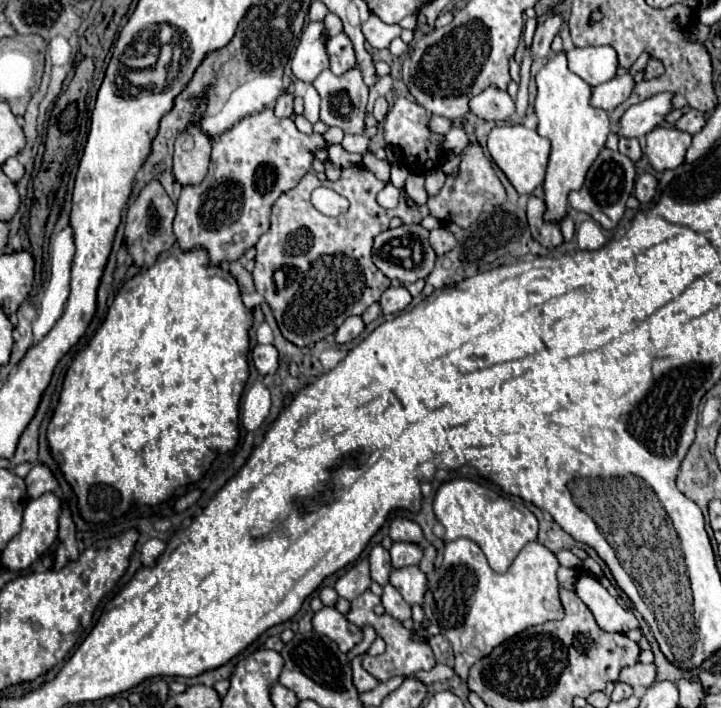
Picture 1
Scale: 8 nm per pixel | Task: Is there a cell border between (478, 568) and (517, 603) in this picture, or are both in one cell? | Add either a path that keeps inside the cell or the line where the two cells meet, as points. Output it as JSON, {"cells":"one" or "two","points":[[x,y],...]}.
{"cells":"one","points":[[496,592]]}

